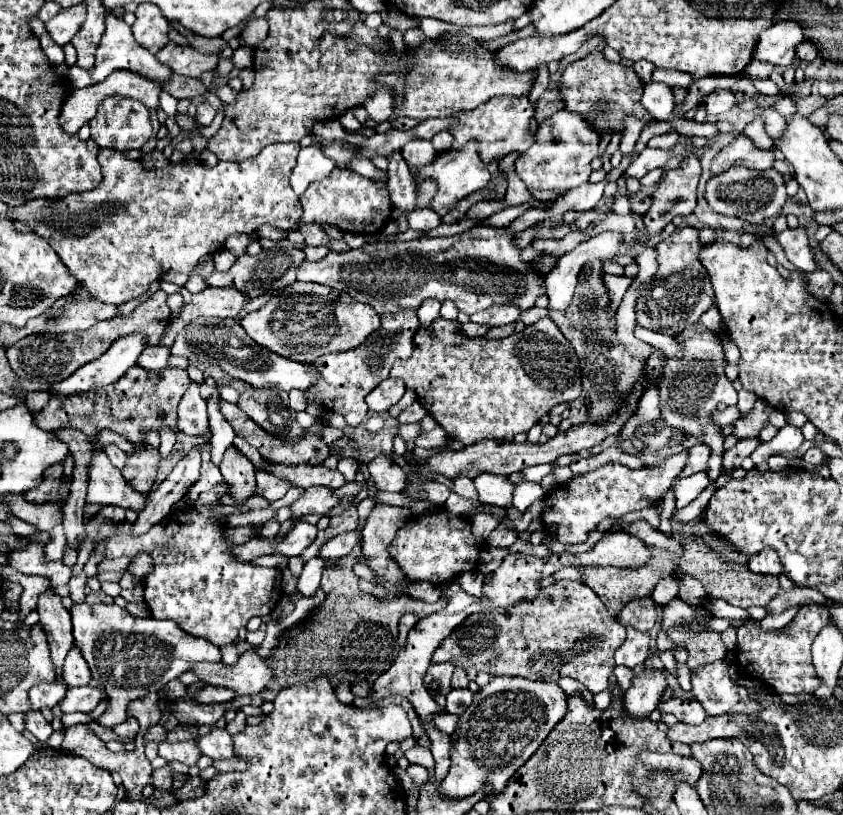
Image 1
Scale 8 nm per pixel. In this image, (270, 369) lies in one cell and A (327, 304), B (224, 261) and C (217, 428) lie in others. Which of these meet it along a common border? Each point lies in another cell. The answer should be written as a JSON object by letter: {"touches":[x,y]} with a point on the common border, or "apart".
{"A":{"touches":[267,348]},"B":"apart","C":"apart"}

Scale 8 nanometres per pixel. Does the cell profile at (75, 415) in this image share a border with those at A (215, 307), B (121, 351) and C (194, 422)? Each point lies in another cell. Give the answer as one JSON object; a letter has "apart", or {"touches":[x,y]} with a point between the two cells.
{"A":"apart","B":{"touches":[95,389]},"C":{"touches":[178,405]}}

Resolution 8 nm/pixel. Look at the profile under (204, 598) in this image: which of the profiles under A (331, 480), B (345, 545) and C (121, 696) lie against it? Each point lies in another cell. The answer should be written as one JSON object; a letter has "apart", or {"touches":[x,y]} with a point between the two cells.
{"A":"apart","B":"apart","C":{"touches":[186,631]}}

